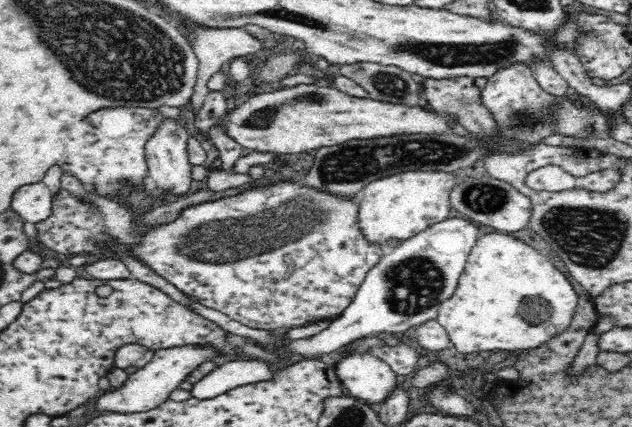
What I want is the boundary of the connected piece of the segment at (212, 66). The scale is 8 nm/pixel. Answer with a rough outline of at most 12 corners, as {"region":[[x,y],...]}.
{"region":[[244,28],[189,29],[199,76],[189,101],[196,114],[206,83],[222,65],[263,49]]}

